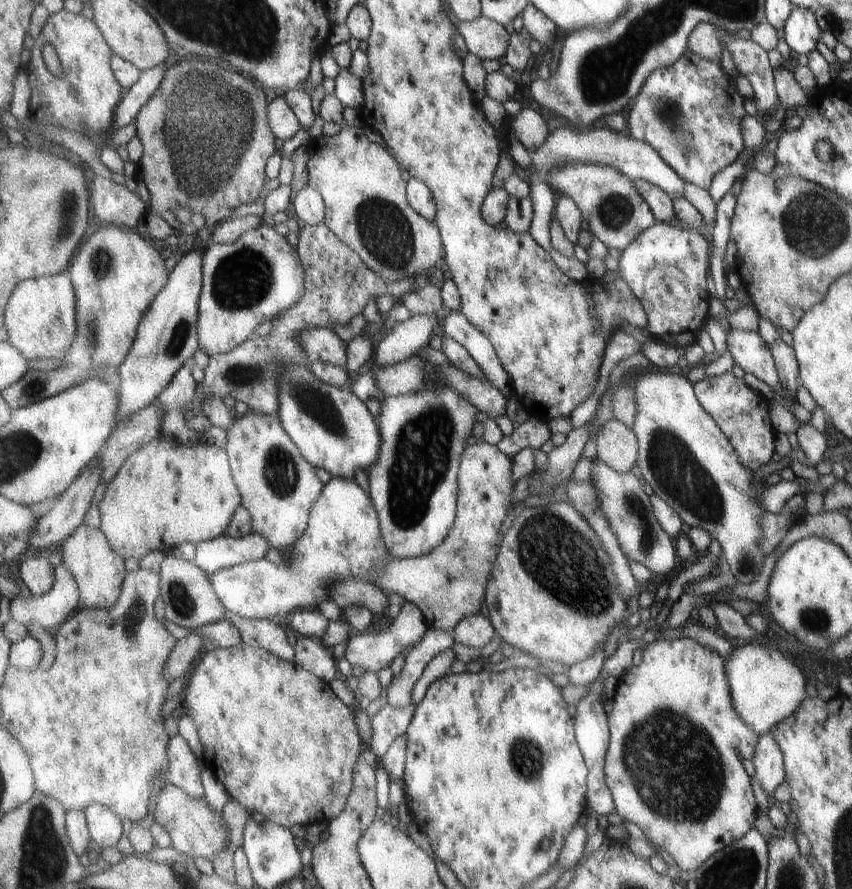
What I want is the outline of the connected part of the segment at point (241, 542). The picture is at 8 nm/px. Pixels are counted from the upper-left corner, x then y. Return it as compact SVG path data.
M255 532L238 539L221 536L197 543L193 564L214 575L229 567L264 559L269 547L269 541Z

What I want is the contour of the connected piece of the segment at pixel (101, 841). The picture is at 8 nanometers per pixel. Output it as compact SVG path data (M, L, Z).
M104 804L87 808L87 822L93 842L102 848L117 847L123 838L121 819Z

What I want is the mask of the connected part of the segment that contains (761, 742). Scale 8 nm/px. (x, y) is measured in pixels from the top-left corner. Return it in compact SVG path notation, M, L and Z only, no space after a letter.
M769 731L758 736L751 761L759 786L771 797L775 787L784 782L784 766L781 749Z

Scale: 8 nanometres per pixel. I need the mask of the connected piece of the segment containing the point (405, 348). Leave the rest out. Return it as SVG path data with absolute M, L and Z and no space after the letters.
M415 312L410 321L399 323L381 339L375 349L375 365L403 363L425 348L439 326L440 315Z

